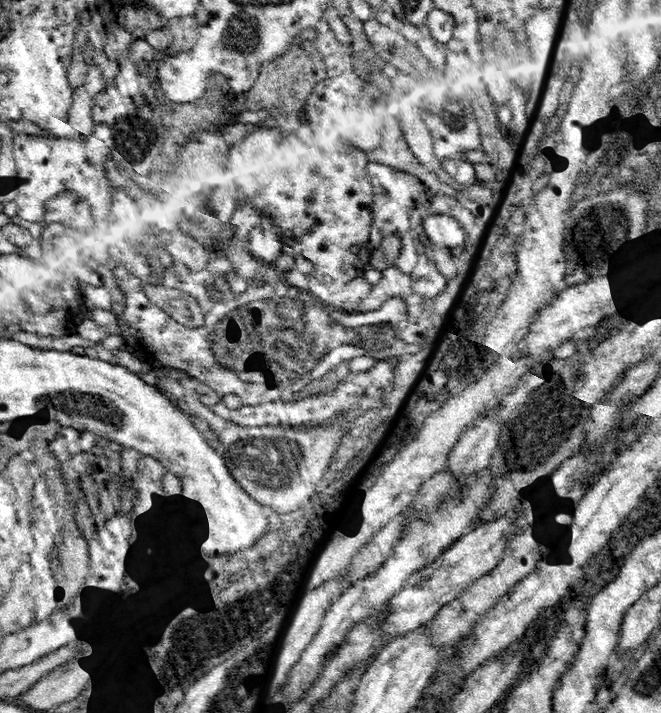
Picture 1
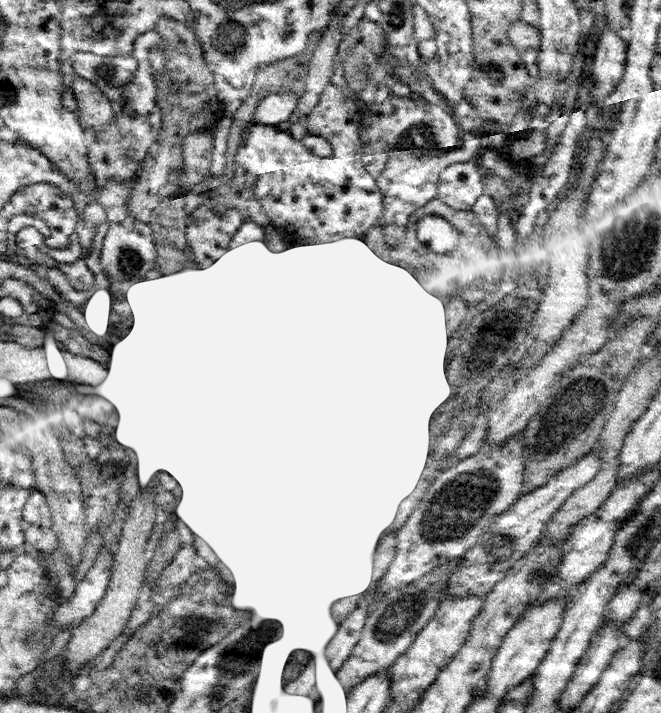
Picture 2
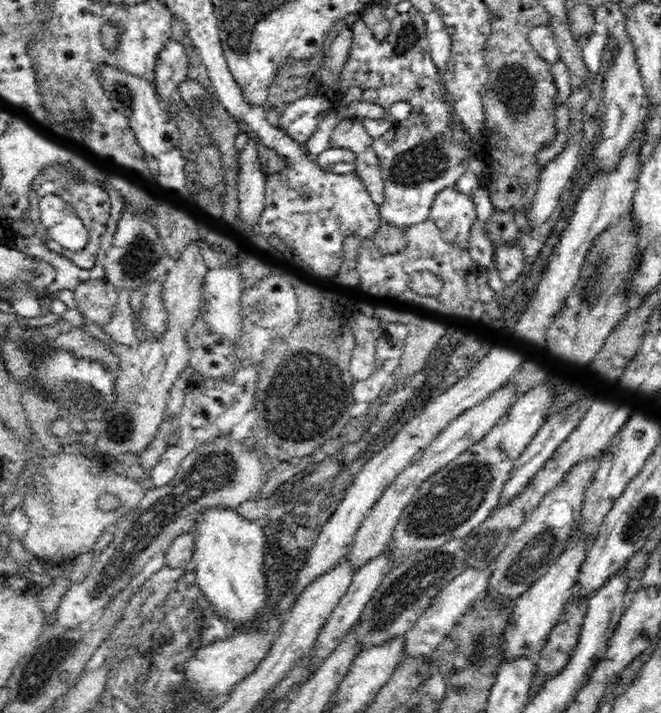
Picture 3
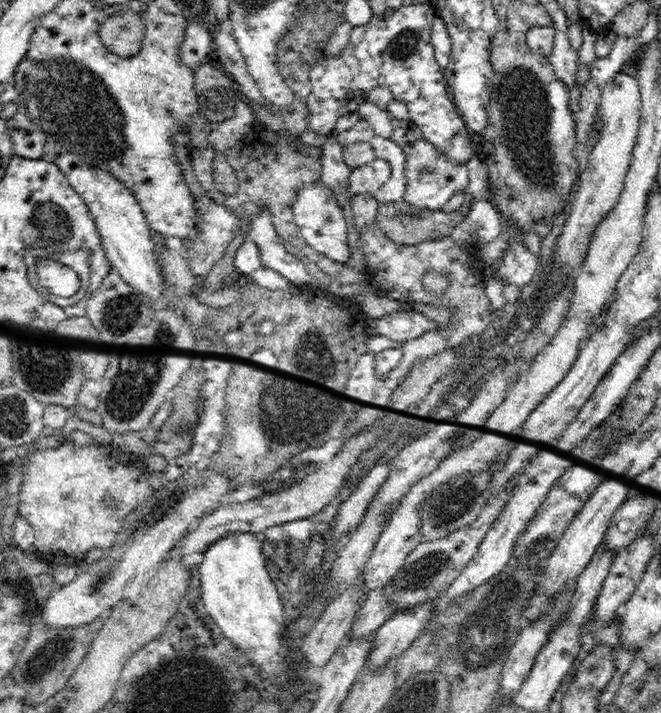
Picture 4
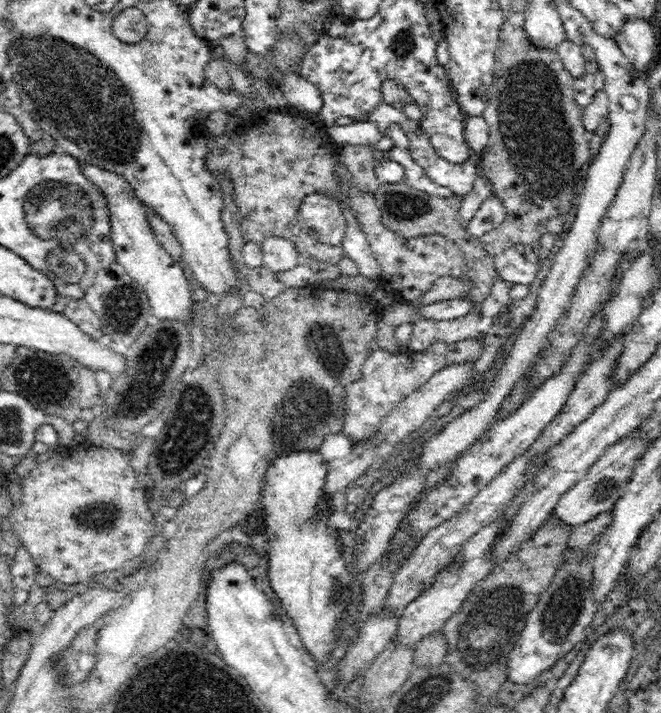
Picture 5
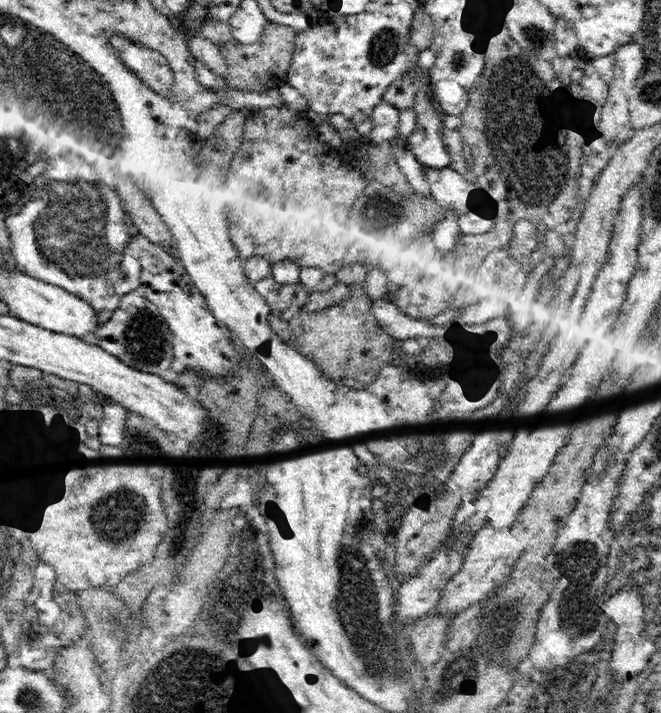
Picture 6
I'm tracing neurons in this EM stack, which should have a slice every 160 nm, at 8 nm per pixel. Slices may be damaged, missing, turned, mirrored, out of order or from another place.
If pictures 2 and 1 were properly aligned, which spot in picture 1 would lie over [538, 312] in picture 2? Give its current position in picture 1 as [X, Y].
[502, 305]

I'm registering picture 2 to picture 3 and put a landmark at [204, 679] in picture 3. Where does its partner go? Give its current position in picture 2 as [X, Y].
[222, 679]

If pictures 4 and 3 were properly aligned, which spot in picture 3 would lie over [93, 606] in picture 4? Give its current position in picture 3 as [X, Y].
[93, 611]

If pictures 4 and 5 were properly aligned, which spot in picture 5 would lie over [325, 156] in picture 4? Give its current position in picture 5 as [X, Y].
[327, 147]

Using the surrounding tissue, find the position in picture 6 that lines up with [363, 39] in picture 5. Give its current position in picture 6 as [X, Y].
[347, 34]

